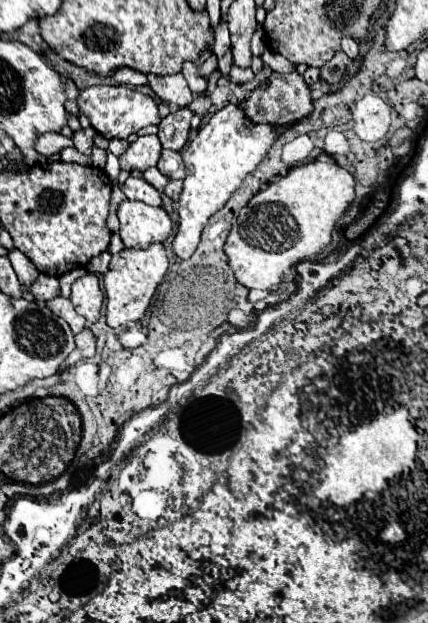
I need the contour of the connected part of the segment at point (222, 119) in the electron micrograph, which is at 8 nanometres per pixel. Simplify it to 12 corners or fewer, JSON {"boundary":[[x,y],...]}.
{"boundary":[[221,108],[183,152],[173,256],[191,258],[207,220],[283,128]]}

